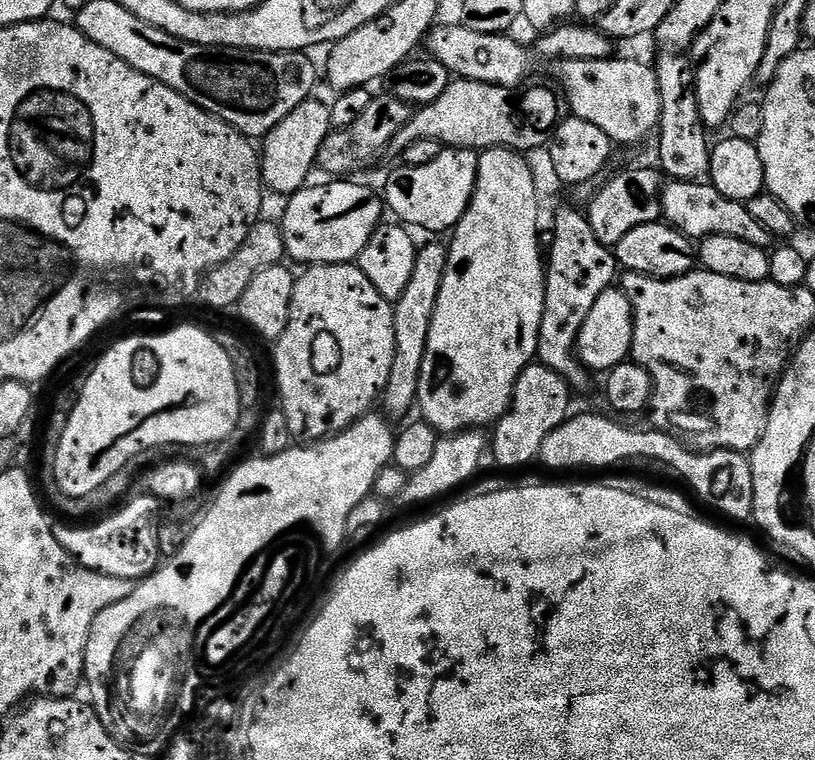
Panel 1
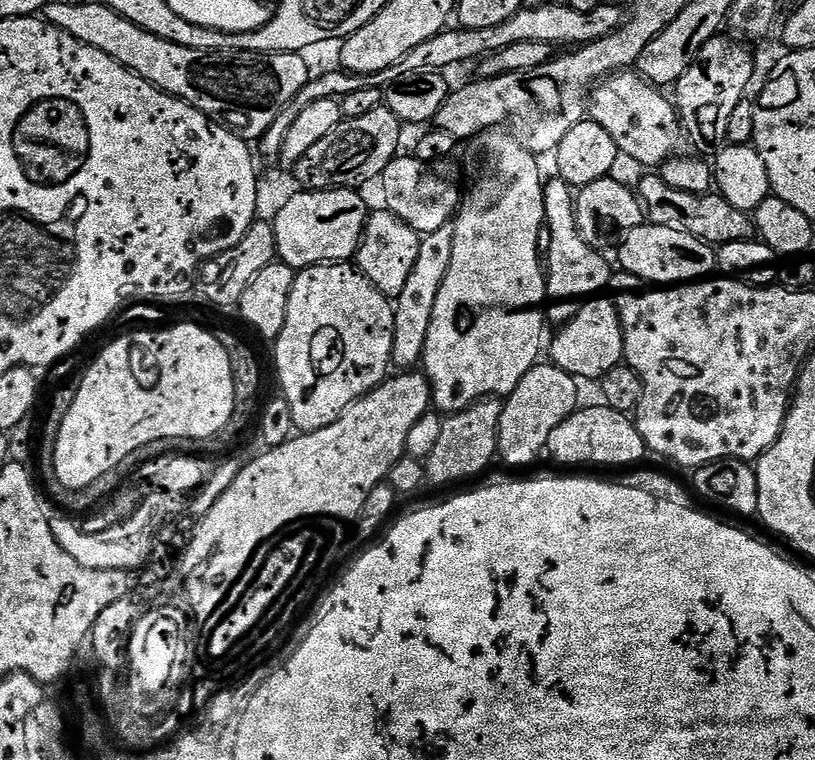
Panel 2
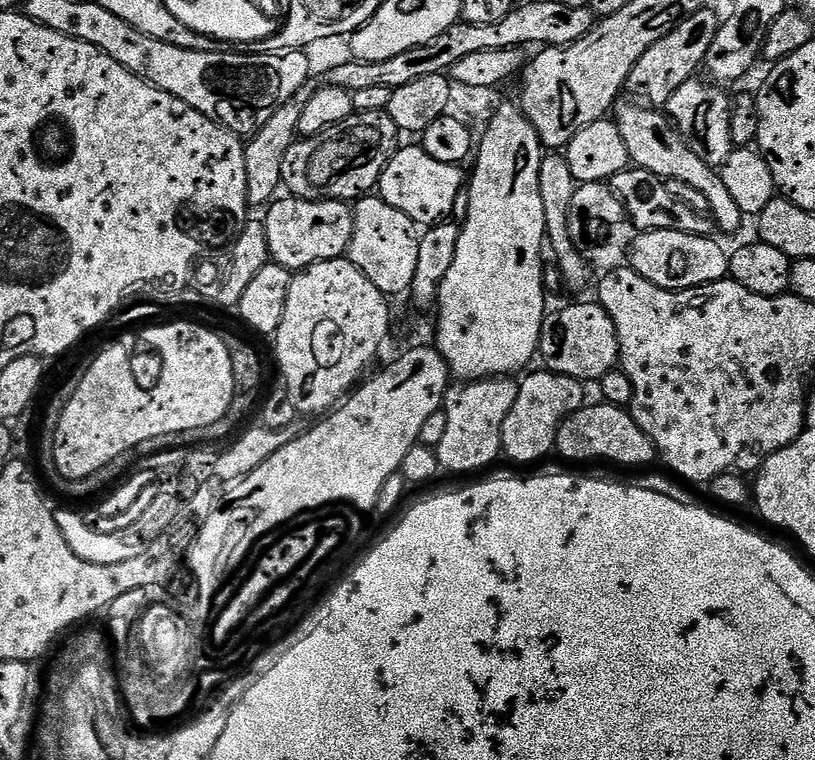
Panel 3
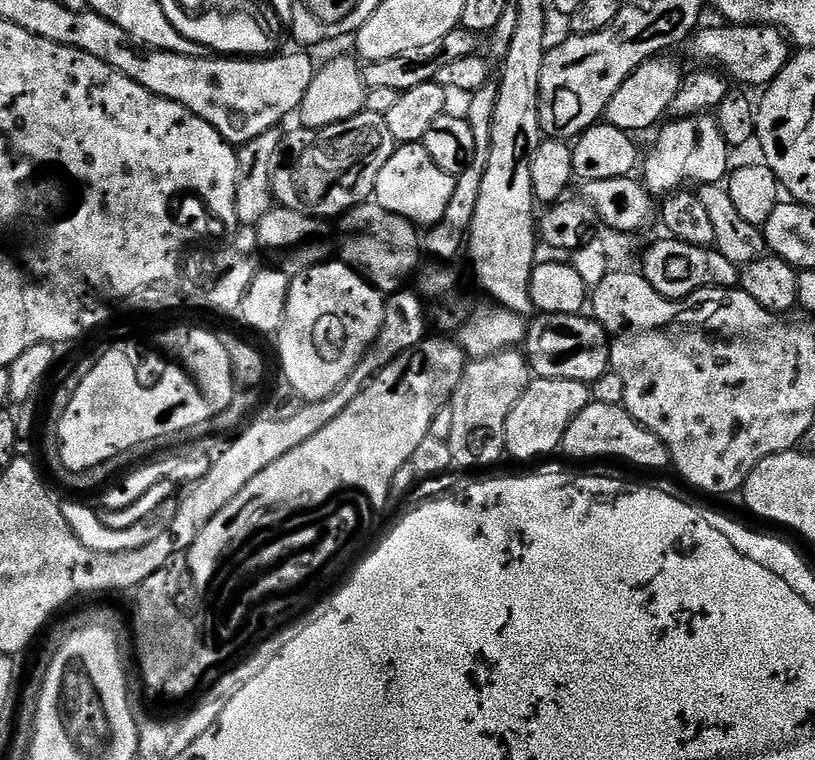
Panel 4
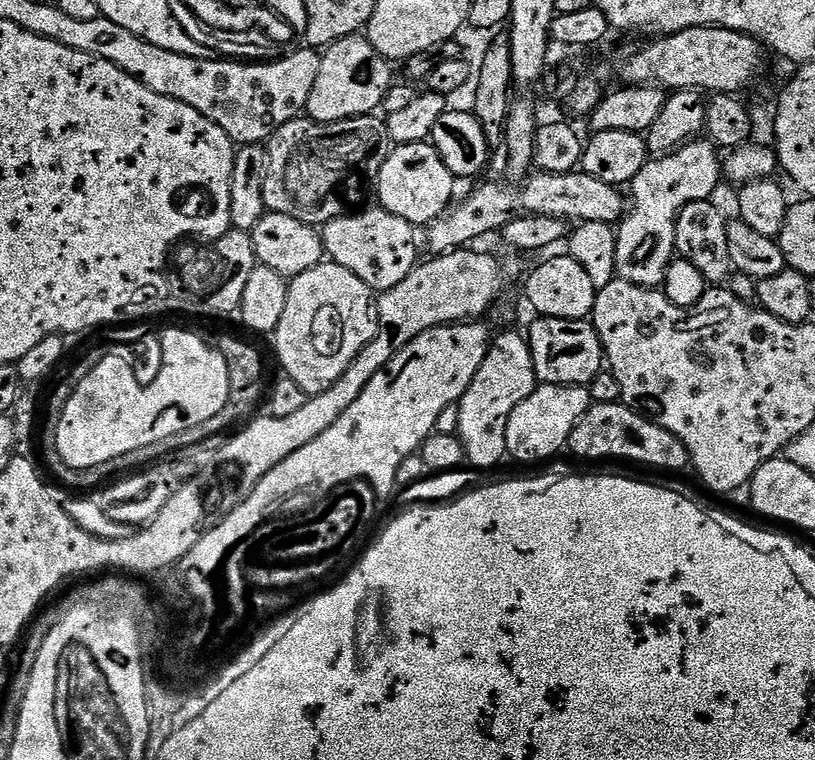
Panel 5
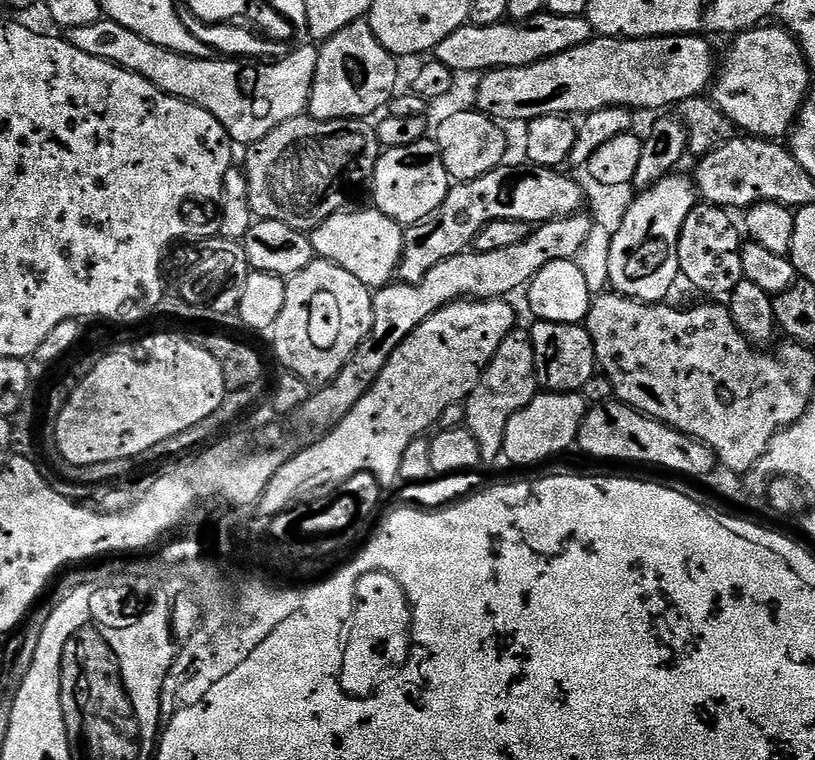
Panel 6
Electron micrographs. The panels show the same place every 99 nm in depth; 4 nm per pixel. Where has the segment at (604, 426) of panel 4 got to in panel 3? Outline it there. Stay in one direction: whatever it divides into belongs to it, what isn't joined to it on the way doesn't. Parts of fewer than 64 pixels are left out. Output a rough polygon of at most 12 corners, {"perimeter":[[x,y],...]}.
{"perimeter":[[597,402],[560,423],[564,460],[657,459],[631,411]]}

